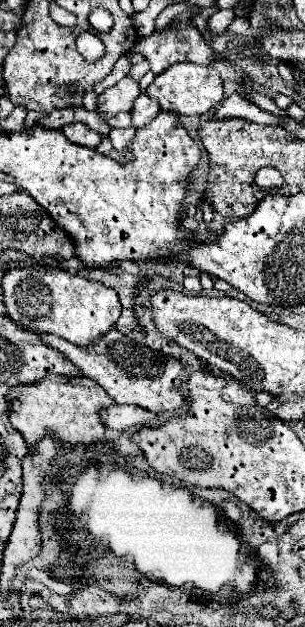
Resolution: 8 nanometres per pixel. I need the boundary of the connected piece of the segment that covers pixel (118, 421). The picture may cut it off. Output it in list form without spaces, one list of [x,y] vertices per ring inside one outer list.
[[[110,405],[108,409],[102,411],[102,421],[106,421],[108,429],[114,429],[118,433],[136,427],[136,425],[146,425],[150,421],[154,421],[156,415],[150,411],[144,411],[138,405]]]

